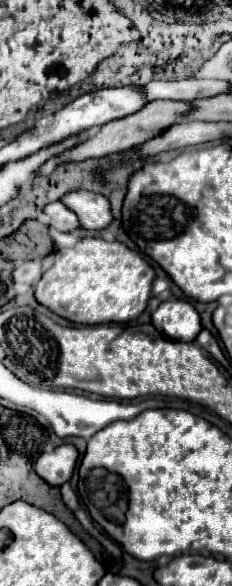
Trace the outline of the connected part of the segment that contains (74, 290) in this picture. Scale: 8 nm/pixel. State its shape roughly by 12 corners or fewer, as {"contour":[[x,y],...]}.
{"contour":[[120,241],[58,249],[36,301],[82,325],[136,321],[154,269]]}

